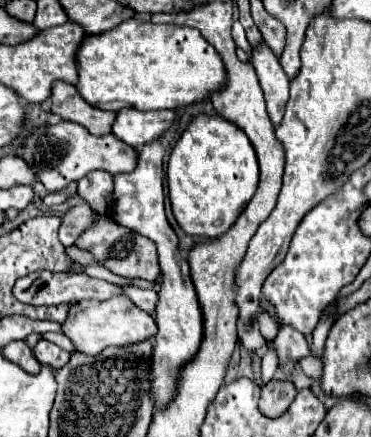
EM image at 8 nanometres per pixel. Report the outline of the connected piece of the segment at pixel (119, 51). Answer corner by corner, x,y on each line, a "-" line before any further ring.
138,18
122,22
122,26
106,30
98,36
86,36
78,50
78,74
80,80
76,88
82,98
100,110
112,112
122,108
176,110
210,98
226,84
226,70
220,54
202,38
198,30
174,24
152,24

